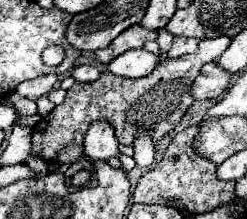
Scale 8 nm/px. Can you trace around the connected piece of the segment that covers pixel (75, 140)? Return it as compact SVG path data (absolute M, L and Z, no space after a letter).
M225 37L199 41L195 53L177 59L161 59L147 77L123 79L113 75L111 71L105 71L99 81L75 83L67 91L65 103L57 105L33 129L31 155L47 163L59 165L73 165L83 161L83 139L95 121L109 121L115 135L119 135L121 145L133 145L141 129L147 131L151 141L157 145L169 131L173 131L179 125L187 109L195 103L191 95L191 85L197 79L201 67L209 61L215 61L229 47L229 43L231 39Z

